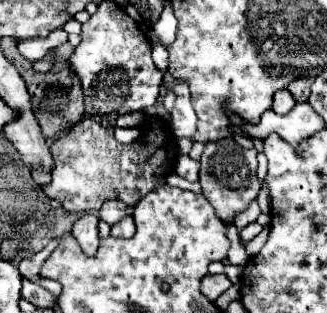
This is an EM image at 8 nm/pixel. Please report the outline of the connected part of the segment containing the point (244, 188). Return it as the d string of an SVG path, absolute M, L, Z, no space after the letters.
M221 138L213 144L205 146L201 156L201 172L199 184L203 188L205 198L213 204L217 216L223 222L233 222L239 212L247 210L249 204L259 194L259 178L257 178L257 150L245 150L235 144L233 138Z

